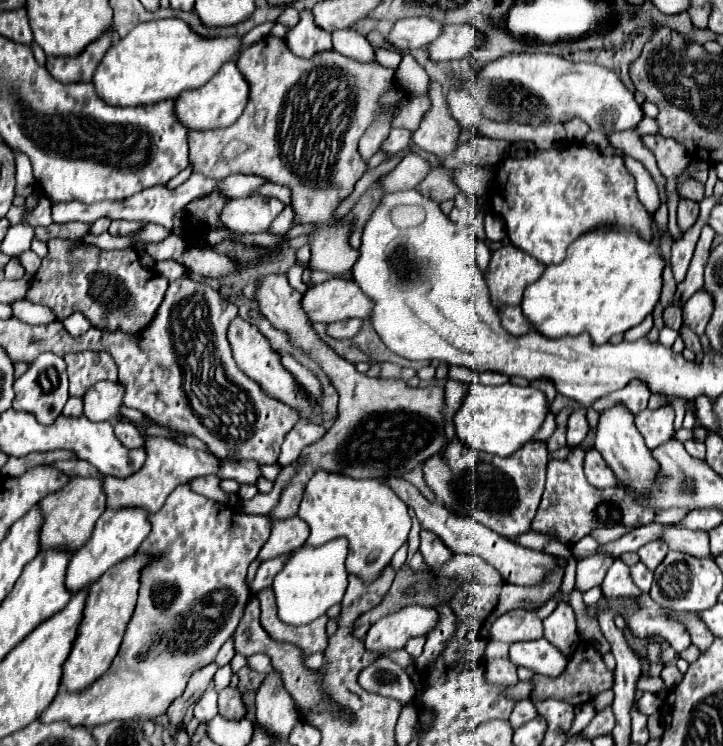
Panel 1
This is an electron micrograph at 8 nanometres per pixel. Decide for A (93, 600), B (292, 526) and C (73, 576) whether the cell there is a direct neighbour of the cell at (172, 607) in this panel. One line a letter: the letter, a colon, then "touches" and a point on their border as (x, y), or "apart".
A: touches (124, 631)
B: touches (267, 538)
C: touches (147, 534)

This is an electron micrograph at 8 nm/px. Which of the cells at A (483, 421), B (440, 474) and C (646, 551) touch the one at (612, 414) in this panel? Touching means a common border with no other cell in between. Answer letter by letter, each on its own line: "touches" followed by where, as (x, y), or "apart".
A: apart
B: apart
C: apart

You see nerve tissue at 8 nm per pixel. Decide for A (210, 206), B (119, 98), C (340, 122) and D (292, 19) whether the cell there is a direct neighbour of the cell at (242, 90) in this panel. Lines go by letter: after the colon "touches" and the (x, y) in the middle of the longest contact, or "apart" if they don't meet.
A: apart
B: touches (205, 82)
C: touches (241, 112)
D: apart

